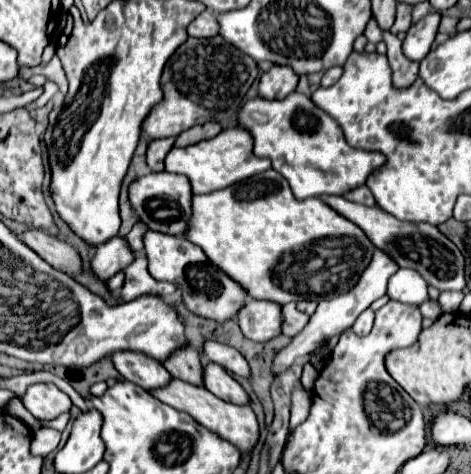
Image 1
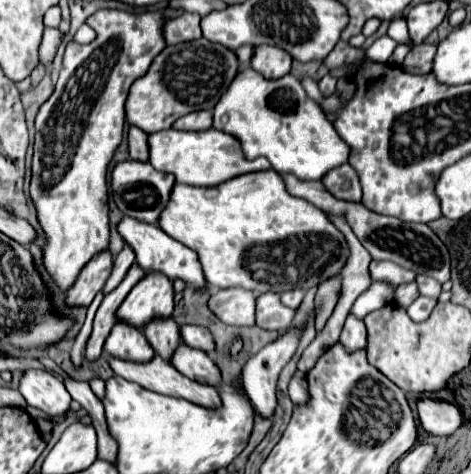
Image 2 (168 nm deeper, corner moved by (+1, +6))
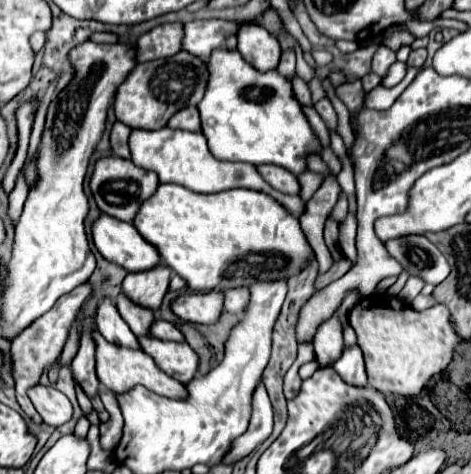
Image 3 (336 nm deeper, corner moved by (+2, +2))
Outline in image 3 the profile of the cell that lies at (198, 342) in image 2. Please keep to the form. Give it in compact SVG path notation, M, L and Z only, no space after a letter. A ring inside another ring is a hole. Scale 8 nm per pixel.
M156 320L156 322L154 322L154 326L150 328L150 334L152 334L154 338L160 338L160 340L184 342L182 332L180 332L174 324L170 324L170 322L166 322L166 320Z

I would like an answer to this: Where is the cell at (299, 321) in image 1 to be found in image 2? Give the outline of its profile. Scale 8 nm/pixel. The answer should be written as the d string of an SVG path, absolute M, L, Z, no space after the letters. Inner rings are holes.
M267 292L267 294L261 294L257 298L257 326L265 328L265 330L277 330L277 332L283 332L287 328L291 328L293 320L295 320L295 314L297 310L293 308L287 308L279 302L279 294L275 292Z

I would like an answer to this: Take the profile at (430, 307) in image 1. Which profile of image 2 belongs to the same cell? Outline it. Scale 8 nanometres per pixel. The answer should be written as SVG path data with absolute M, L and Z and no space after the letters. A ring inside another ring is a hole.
M405 282L405 284L397 286L395 304L399 304L401 308L409 308L411 302L415 302L419 296L421 294L419 294L419 288L417 288L417 282Z

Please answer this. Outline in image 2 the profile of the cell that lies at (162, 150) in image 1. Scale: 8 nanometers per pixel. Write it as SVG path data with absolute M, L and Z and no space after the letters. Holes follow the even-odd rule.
M135 126L129 130L129 156L131 160L149 162L149 146L147 146L147 134Z

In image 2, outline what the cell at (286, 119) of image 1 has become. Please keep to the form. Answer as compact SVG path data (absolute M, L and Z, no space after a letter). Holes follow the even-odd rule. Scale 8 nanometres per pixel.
M251 68L241 70L217 102L213 126L239 138L247 160L265 156L273 170L295 174L299 180L321 180L327 170L345 164L351 154L351 148L339 138L321 106L305 94L293 74L279 80L265 80Z

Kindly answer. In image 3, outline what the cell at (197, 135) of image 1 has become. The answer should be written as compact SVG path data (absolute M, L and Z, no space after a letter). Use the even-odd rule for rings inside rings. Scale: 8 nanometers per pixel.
M186 106L186 110L178 110L178 114L174 114L174 118L170 118L168 126L190 130L190 132L200 132L200 114L194 106Z

